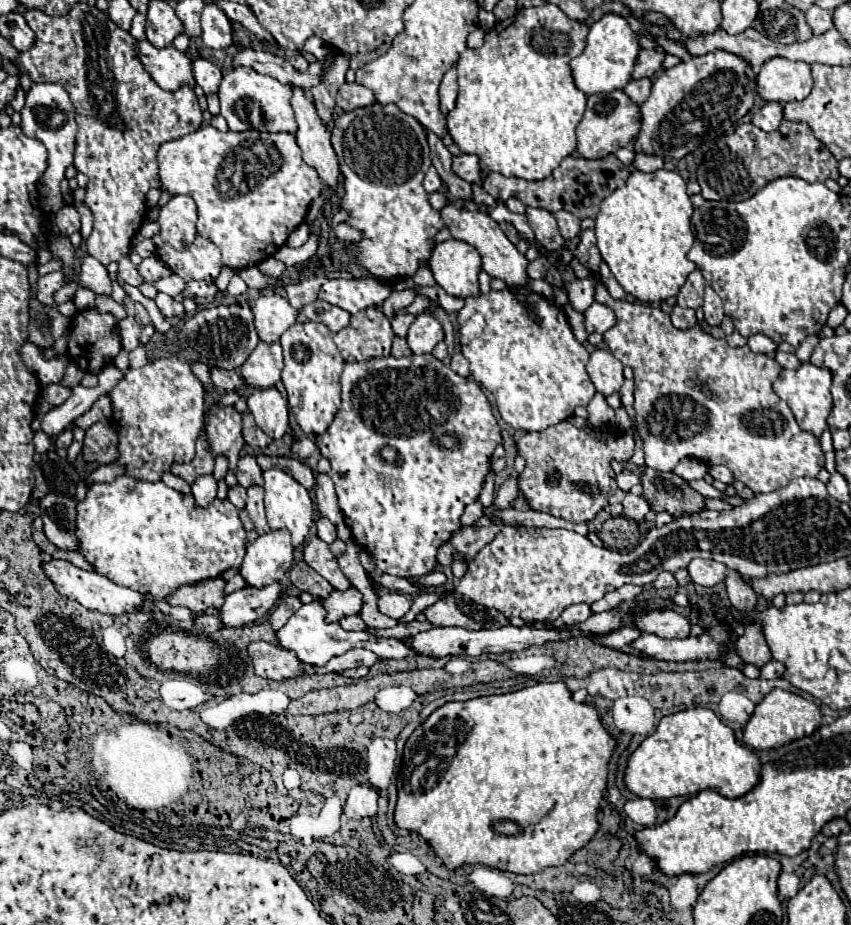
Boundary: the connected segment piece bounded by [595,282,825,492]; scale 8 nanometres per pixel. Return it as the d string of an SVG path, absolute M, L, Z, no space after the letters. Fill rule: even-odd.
M601 282L595 300L609 306L617 316L615 326L603 334L603 340L611 354L635 372L635 420L645 444L645 466L669 472L679 460L691 456L705 464L727 466L733 478L741 480L753 492L773 492L795 478L815 478L819 474L825 464L819 440L799 428L791 408L771 388L771 382L781 372L773 356L755 354L749 346L731 348L725 340L707 334L699 324L679 330L661 308L613 300Z

